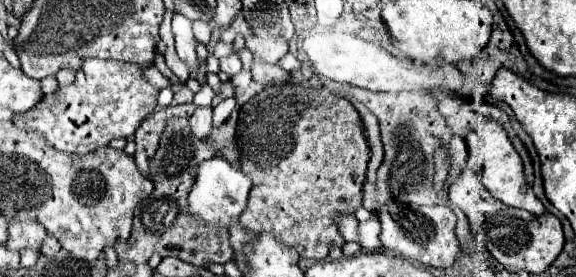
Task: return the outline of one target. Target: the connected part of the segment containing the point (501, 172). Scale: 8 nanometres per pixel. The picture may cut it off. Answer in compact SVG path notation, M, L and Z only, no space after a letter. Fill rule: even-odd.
M483 118L477 132L479 132L481 142L483 142L483 146L485 146L485 160L483 160L481 178L483 178L483 184L487 186L487 190L489 190L497 200L501 200L503 204L507 204L507 206L511 206L511 208L527 210L527 212L533 214L533 216L543 216L543 214L545 214L545 206L543 206L541 200L533 194L531 186L525 182L521 156L517 154L517 150L515 150L513 144L509 142L507 132L503 130L503 126L501 126L499 122L491 120L491 118Z

